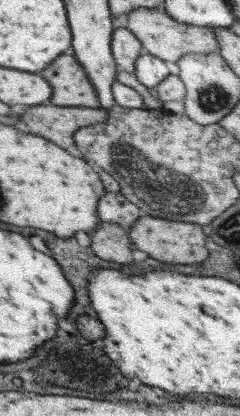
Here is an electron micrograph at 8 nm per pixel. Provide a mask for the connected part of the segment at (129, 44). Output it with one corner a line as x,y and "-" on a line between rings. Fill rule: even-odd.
121,27
112,33
111,49
114,62
127,73
134,73
141,48
139,38
135,37
130,29

